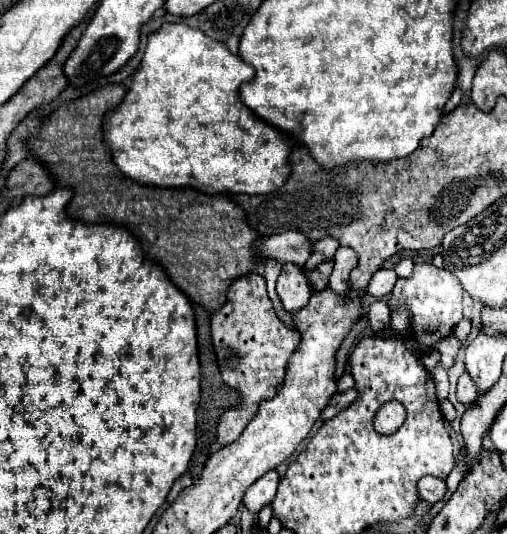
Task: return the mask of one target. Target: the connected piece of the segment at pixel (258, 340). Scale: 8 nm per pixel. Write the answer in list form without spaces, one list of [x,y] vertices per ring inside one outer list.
[[[251,272],[237,278],[229,286],[227,302],[217,312],[211,314],[211,342],[217,354],[221,378],[229,388],[241,394],[241,402],[219,418],[215,440],[205,450],[207,452],[205,456],[211,456],[223,446],[235,442],[243,432],[243,428],[247,426],[247,422],[255,416],[259,402],[275,398],[277,390],[283,384],[287,362],[297,350],[299,340],[301,340],[299,330],[285,326],[277,318],[273,304],[267,296],[263,276]]]

